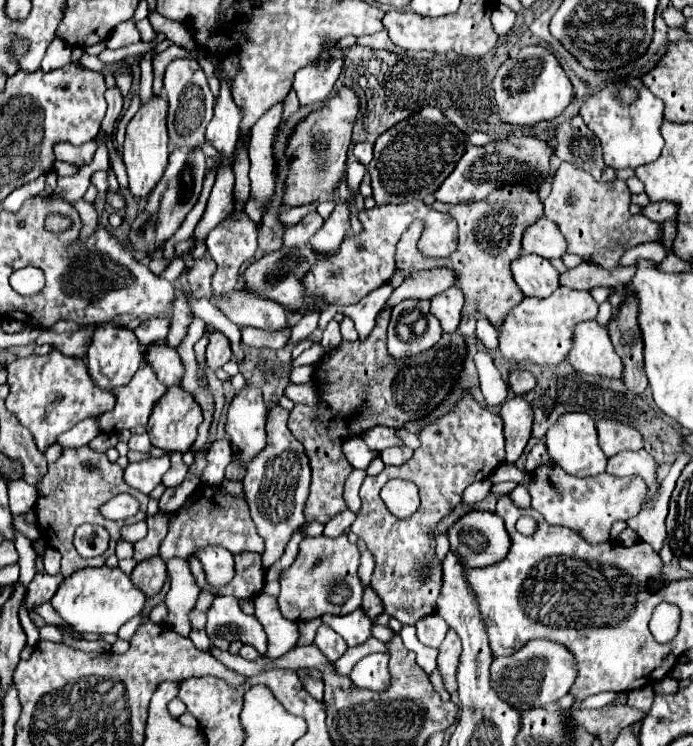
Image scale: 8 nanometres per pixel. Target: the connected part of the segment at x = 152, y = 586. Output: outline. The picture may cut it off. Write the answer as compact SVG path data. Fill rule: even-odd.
M160 557L146 559L144 563L138 563L136 569L130 575L130 581L146 595L152 597L160 593L164 581L166 581L166 565Z

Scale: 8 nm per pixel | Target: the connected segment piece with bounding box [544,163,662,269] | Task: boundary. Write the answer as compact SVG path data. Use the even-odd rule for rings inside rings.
M562 163L552 179L552 191L544 201L544 215L560 225L567 241L567 253L580 256L604 269L616 269L620 251L646 241L660 239L660 225L644 215L630 215L630 191L626 181L596 181L590 173ZM613 232L613 233L612 233ZM609 235L612 237L608 237Z

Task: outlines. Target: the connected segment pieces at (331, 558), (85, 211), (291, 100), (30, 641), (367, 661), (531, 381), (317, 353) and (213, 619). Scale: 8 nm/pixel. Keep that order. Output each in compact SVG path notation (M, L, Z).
M340 535L336 539L330 537L304 537L298 547L298 555L294 563L280 573L280 595L278 605L286 619L290 621L306 621L312 617L322 617L326 613L330 615L348 615L356 611L362 603L362 583L358 577L358 565L360 565L360 551L356 543L350 543L346 535Z
M78 199L74 203L76 211L80 213L80 219L82 219L82 233L80 233L80 239L84 241L88 235L92 235L98 227L98 215L96 215L96 209L92 203L86 203L84 199Z
M290 91L288 93L288 97L286 97L286 101L284 101L284 115L282 115L282 121L286 121L292 113L296 113L298 111L298 99L296 99L296 93L294 91Z
M24 599L22 600L22 603L20 605L19 619L20 624L22 625L22 628L27 637L26 645L30 647L35 647L39 641L39 630L33 624L32 620L29 617L29 612L26 609Z
M372 653L364 657L362 661L356 663L356 667L350 673L352 683L360 689L372 689L372 691L382 691L388 687L388 653Z
M512 369L510 375L508 375L508 387L512 393L516 395L524 395L528 393L532 387L536 385L536 379L530 371L526 369Z
M312 345L298 359L292 361L292 367L298 367L298 365L314 365L322 355L324 355L324 347L322 345Z
M216 597L206 611L206 633L210 639L228 639L254 645L262 655L266 651L266 635L254 615L242 613L236 597Z

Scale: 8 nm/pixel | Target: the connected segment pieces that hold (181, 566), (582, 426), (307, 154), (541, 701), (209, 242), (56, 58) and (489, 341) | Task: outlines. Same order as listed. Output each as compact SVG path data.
M170 559L168 575L170 575L172 585L166 595L166 605L170 609L166 623L178 635L188 637L190 633L188 611L192 611L192 603L196 603L196 595L200 593L200 587L196 585L196 579L190 573L190 565L186 559Z
M584 413L560 415L560 419L546 433L546 449L552 457L552 461L570 475L590 477L590 475L604 473L604 469L606 469L606 455L602 453L602 449L598 445L596 423L590 415L584 415Z
M350 87L338 89L338 93L324 101L324 107L312 111L306 119L302 119L286 145L288 155L288 175L284 183L282 205L286 207L300 207L310 205L320 199L324 191L336 191L340 179L344 175L346 153L350 147L350 133L360 109L360 101Z
M542 639L526 643L520 651L508 657L496 657L492 663L492 687L496 687L496 693L502 699L508 699L508 703L518 709L544 707L548 703L558 701L570 691L572 683L576 681L576 675L576 663L566 651L566 647Z
M240 213L240 215L230 215L226 217L220 225L216 225L208 237L206 237L206 247L208 247L208 253L210 257L216 261L216 273L212 277L212 289L214 293L224 293L224 291L230 291L232 287L238 287L238 279L240 279L240 265L246 261L246 259L252 259L258 245L256 245L256 223L246 215L246 213Z
M58 37L48 45L48 51L42 59L42 69L50 71L50 69L58 69L66 63L72 63L72 51L70 45L66 45L64 41L60 41Z
M480 317L478 319L478 329L476 329L476 335L478 335L478 341L488 347L488 349L494 349L496 347L496 327L486 319L486 317Z

